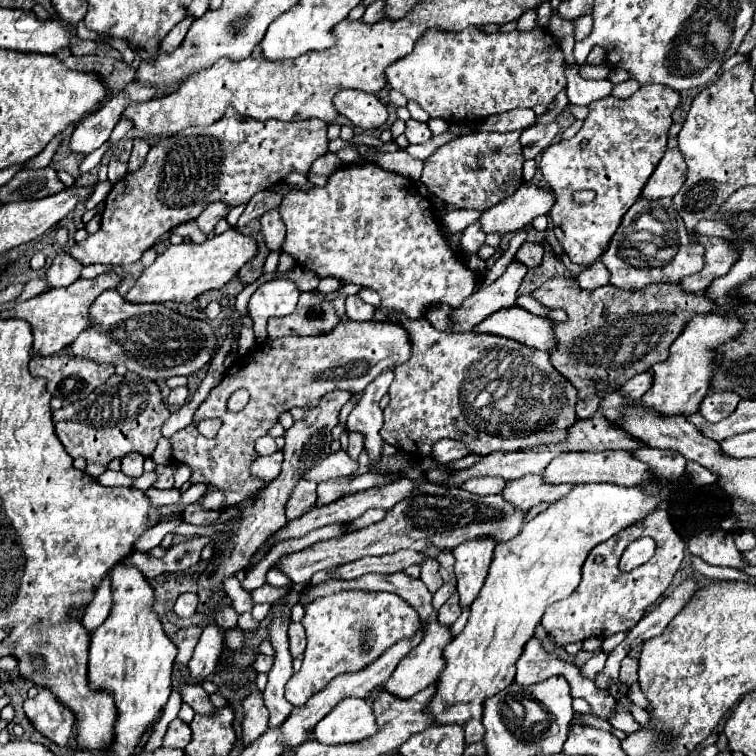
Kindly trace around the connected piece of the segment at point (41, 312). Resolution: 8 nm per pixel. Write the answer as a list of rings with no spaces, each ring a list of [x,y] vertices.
[[[103,273],[95,279],[79,279],[69,287],[61,287],[61,289],[49,289],[47,293],[41,293],[33,299],[27,299],[23,303],[17,303],[11,311],[1,313],[1,317],[17,317],[17,319],[25,319],[31,323],[33,327],[33,353],[39,355],[53,355],[63,351],[65,347],[69,347],[75,337],[85,331],[87,327],[91,327],[91,317],[89,317],[89,307],[91,303],[107,289],[117,289],[117,285],[121,283],[121,277],[117,273]]]

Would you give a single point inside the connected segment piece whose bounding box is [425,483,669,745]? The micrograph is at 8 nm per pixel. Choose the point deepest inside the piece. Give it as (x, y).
(541, 565)

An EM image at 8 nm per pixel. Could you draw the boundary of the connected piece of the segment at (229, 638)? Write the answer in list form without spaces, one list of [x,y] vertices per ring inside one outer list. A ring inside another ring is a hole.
[[[229,629],[229,633],[225,635],[225,641],[233,651],[243,651],[245,647],[245,635],[241,633],[241,629]]]

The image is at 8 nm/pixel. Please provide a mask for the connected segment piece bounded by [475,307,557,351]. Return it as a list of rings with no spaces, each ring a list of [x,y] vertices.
[[[511,307],[493,313],[483,323],[479,323],[475,331],[501,335],[539,351],[553,351],[557,347],[553,337],[553,323],[525,311],[523,307]]]

